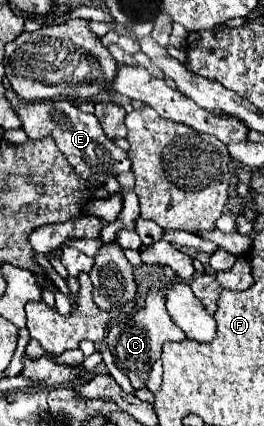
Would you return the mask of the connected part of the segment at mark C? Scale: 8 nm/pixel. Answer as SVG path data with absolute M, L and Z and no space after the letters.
M151 288L145 298L143 310L139 310L129 322L113 324L109 328L107 344L109 344L109 350L113 352L115 366L129 378L133 388L143 388L149 380L151 366L161 358L163 344L171 340L179 340L179 338L185 338L185 334L181 332L181 328L177 328L177 324L173 324L171 316L167 314L165 294L159 288Z

